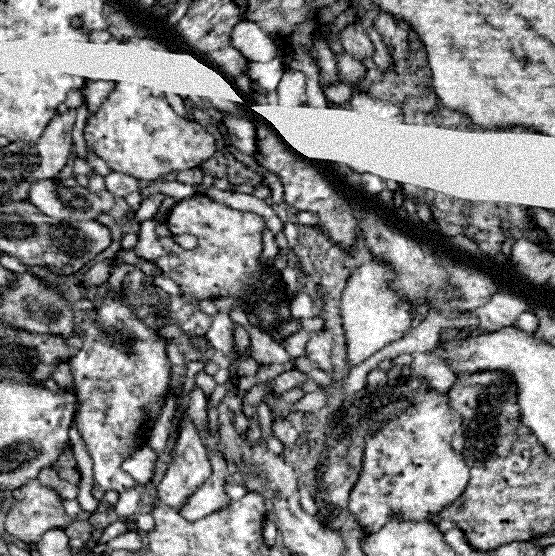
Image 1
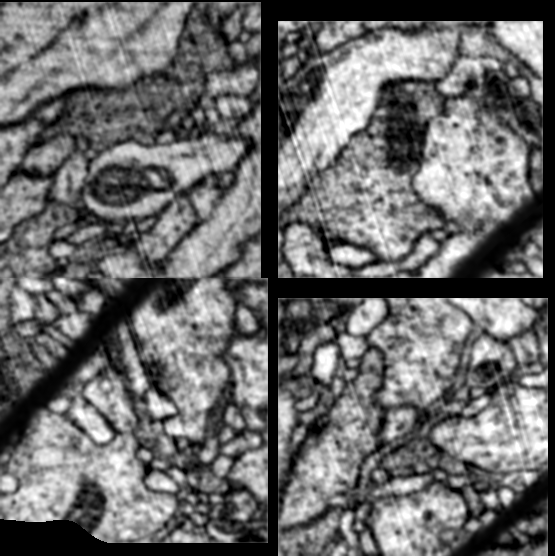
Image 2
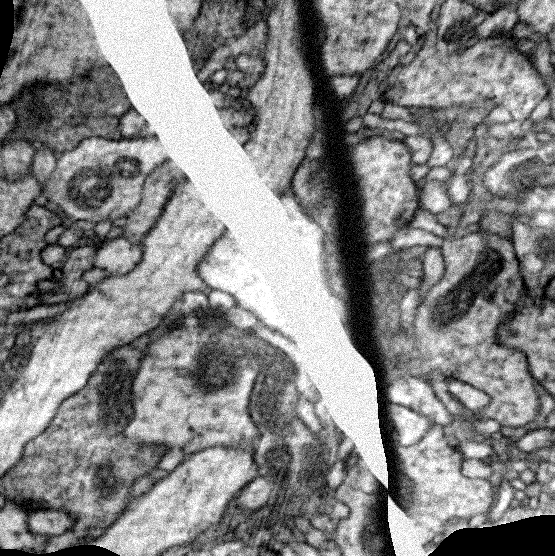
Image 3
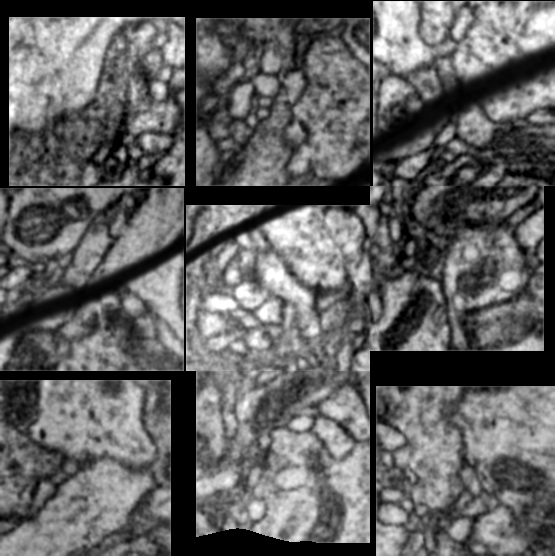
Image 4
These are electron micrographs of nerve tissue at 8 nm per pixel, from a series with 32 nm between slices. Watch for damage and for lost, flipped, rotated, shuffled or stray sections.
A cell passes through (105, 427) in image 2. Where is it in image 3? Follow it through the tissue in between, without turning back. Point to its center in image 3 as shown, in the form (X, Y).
(411, 425)

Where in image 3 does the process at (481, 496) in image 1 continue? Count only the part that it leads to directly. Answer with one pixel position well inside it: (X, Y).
(78, 465)

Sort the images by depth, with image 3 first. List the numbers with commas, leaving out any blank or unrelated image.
3, 4, 2, 1

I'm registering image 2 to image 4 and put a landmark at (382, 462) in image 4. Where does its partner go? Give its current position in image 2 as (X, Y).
(153, 430)

